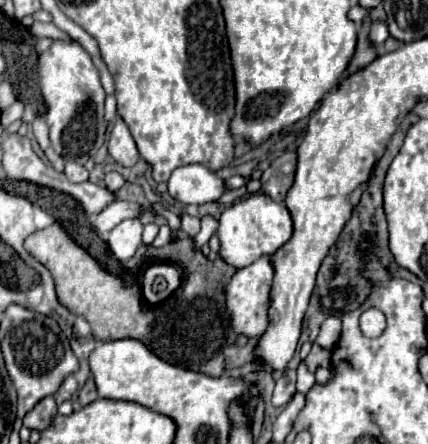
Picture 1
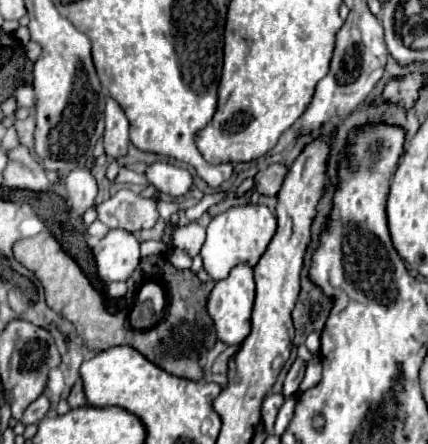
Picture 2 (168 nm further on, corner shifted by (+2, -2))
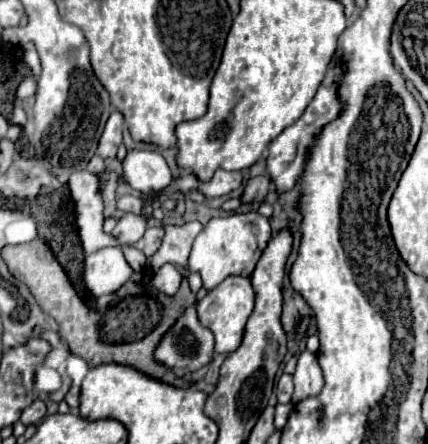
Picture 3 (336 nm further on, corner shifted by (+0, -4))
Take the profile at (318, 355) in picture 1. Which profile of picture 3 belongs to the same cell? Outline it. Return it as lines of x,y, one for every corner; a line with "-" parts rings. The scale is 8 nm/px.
282,374
276,386
276,394
278,394
278,402
280,404
288,404
292,400
292,392
294,392
294,382
292,382
292,374

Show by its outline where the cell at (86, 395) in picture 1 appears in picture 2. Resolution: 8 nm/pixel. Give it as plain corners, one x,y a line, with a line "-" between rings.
78,380
76,384
74,384
74,388
70,390
70,396
68,396
68,404
70,404
70,408
76,408
76,406
82,406
82,404
86,404
86,398
84,398
84,390
82,390
82,382

